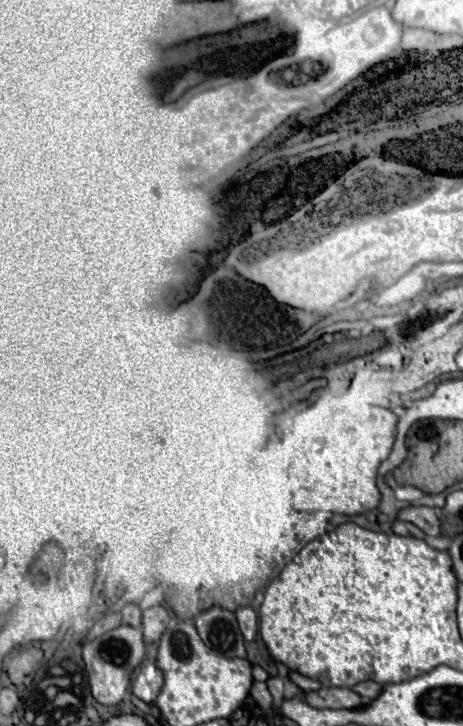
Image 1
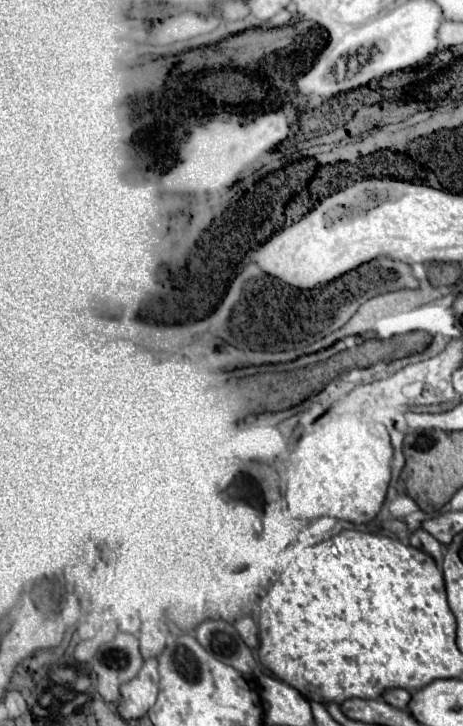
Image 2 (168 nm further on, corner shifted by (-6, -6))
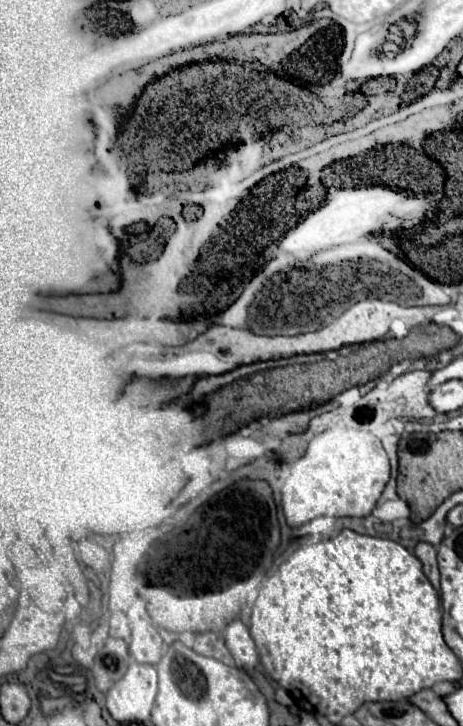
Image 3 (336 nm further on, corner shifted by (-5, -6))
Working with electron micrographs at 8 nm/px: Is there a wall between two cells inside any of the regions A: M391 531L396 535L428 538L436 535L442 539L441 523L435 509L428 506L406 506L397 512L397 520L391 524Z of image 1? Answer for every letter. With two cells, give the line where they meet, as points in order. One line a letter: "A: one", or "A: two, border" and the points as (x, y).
A: two, border (397, 520), (413, 523), (424, 536)

